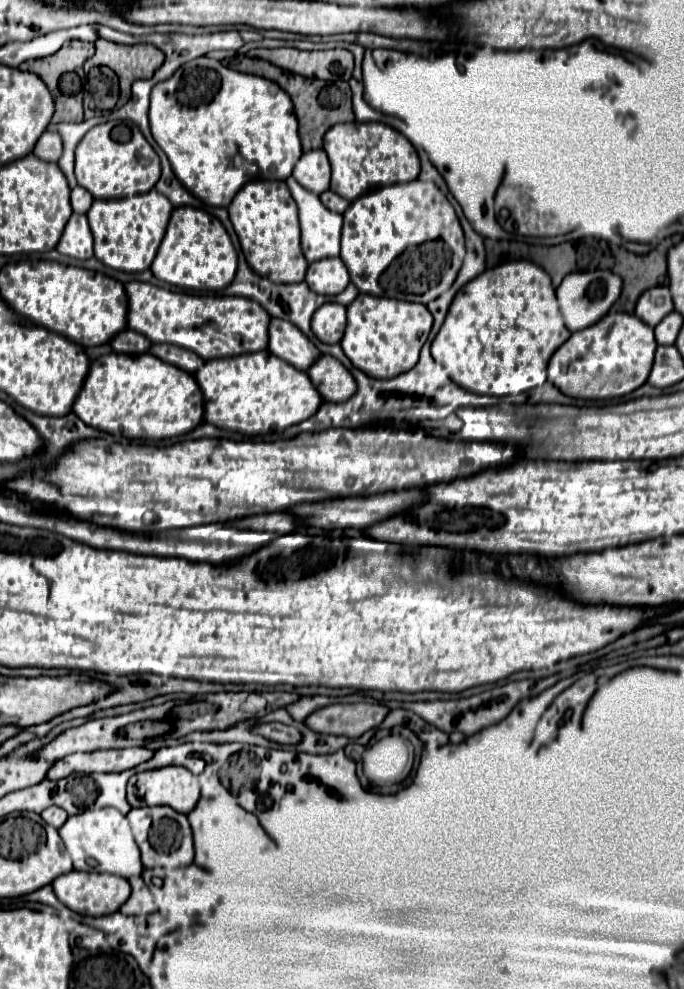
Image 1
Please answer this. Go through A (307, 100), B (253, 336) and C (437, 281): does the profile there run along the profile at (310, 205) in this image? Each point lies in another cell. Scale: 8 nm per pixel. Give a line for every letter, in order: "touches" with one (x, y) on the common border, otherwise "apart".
A: apart
B: apart
C: touches (340, 235)

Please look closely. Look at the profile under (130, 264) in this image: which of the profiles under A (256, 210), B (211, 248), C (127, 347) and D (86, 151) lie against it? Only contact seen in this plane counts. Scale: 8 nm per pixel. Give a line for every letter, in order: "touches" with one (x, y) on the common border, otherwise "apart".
A: apart
B: touches (163, 237)
C: apart
D: touches (125, 196)

